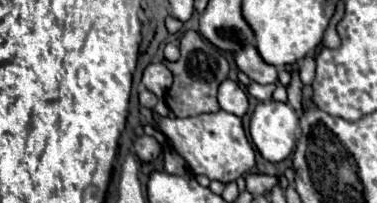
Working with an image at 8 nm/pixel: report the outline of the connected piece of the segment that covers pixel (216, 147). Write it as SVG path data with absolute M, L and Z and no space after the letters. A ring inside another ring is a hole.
M218 111L218 113L204 113L186 119L154 117L154 121L158 121L158 129L168 137L176 153L186 159L194 175L206 175L208 179L212 181L216 179L226 185L246 175L256 165L254 149L246 139L242 119L232 113Z

